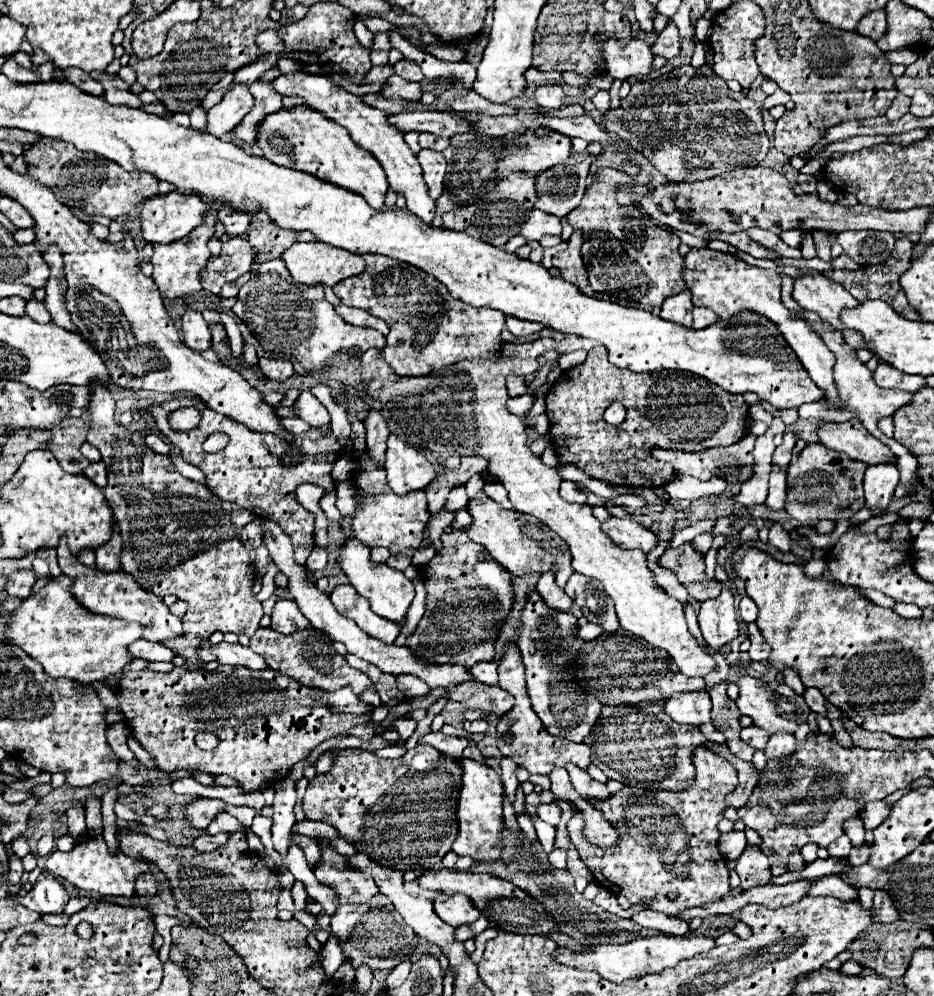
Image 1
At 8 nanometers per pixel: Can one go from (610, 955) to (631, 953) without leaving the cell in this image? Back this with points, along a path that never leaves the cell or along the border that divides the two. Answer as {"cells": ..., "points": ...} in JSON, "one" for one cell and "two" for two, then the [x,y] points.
{"cells":"one","points":[[622,958]]}

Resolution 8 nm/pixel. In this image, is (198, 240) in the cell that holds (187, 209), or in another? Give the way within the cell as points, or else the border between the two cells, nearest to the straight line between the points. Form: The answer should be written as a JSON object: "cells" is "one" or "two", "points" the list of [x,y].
{"cells":"two","points":[[153,245],[171,244],[190,235],[194,228],[204,223],[205,215],[209,211],[208,200]]}

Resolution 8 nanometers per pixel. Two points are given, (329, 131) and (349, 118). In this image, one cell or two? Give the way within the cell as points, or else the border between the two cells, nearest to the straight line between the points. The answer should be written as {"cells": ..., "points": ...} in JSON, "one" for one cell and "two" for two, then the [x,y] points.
{"cells":"two","points":[[306,104],[315,111],[320,112],[324,118],[333,120],[346,128],[350,133],[351,139],[359,147],[371,152]]}

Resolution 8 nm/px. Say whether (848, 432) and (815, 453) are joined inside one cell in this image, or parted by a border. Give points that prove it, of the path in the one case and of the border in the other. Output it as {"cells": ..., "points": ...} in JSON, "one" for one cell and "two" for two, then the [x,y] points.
{"cells":"two","points":[[820,443],[826,448],[843,452],[850,458],[859,460],[868,466]]}

